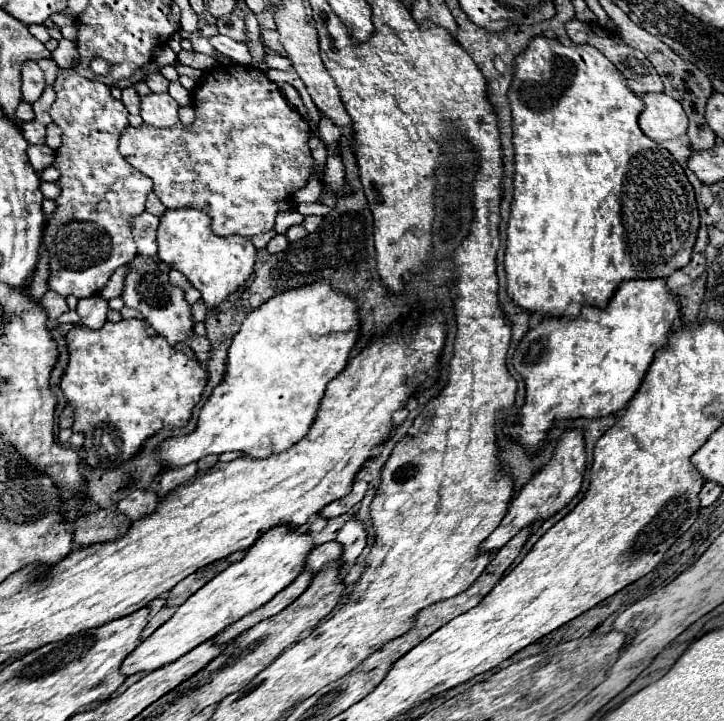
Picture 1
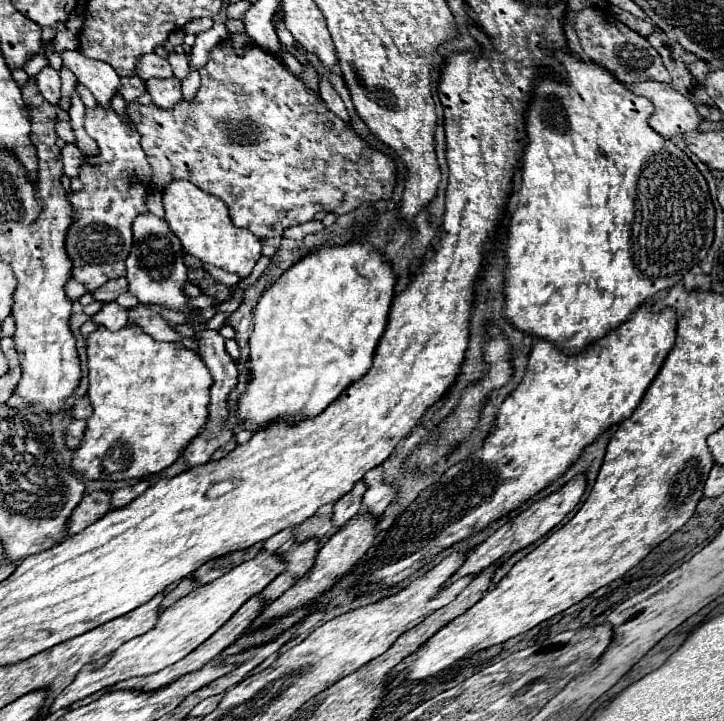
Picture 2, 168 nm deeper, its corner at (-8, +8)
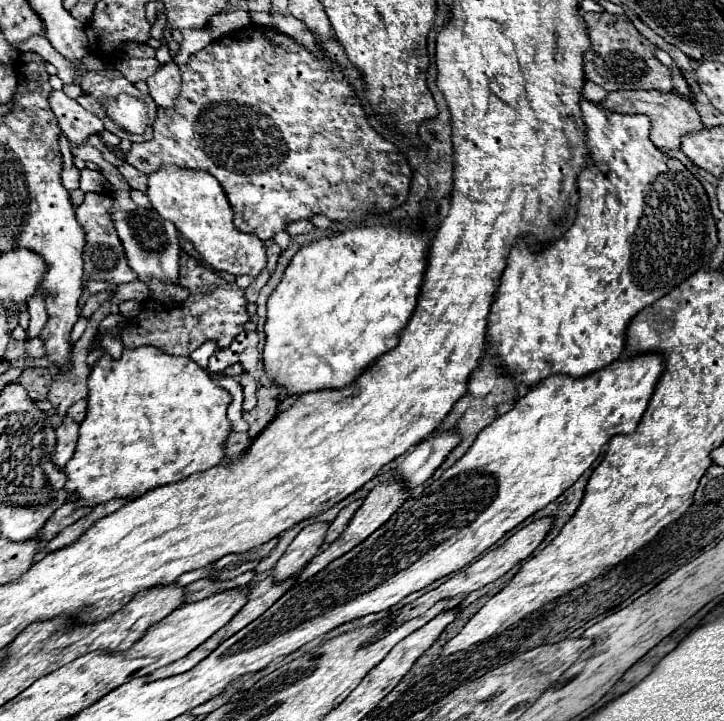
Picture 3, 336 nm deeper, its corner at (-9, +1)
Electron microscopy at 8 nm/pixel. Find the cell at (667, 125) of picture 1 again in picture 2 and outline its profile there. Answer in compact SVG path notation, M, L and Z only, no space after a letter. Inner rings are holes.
M643 81L637 85L629 85L629 91L651 99L651 103L655 105L655 111L649 119L649 125L659 135L669 139L673 135L697 131L701 119L699 119L699 113L695 111L695 105L691 105L691 101L687 101L683 95L671 89L669 83Z

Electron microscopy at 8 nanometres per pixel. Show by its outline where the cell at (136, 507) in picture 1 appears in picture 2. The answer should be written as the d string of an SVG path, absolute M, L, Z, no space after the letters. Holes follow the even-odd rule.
M139 481L139 483L135 483L133 487L123 487L123 489L113 491L113 493L111 493L111 509L123 507L123 505L131 503L131 501L133 501L137 495L141 495L149 485L151 485L149 481Z

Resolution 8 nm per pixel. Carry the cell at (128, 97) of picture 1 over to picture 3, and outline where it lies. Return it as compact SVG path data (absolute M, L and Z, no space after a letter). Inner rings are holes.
M104 69L86 72L82 76L80 86L82 86L82 94L78 96L78 104L88 108L88 111L94 112L96 116L100 116L107 131L116 134L120 139L128 139L132 143L142 143L152 138L151 127L148 127L142 135L132 135L118 128L103 110L100 100L104 100L104 98L114 98L114 96L120 96L120 94L130 94L130 96L140 98L134 84L128 82L118 70Z

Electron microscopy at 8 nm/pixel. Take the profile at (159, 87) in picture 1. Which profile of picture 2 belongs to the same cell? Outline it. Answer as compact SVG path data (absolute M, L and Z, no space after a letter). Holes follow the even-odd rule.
M145 53L141 61L137 61L137 77L147 81L151 77L171 77L171 65L167 59L159 57L157 53Z

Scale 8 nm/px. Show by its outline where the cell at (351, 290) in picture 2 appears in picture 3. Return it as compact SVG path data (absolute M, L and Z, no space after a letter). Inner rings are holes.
M400 226L352 228L332 238L320 238L300 248L290 260L278 288L268 298L264 324L266 344L262 352L264 372L286 396L300 396L318 390L340 390L378 356L392 350L406 328L420 292L428 254L426 232L412 232Z

